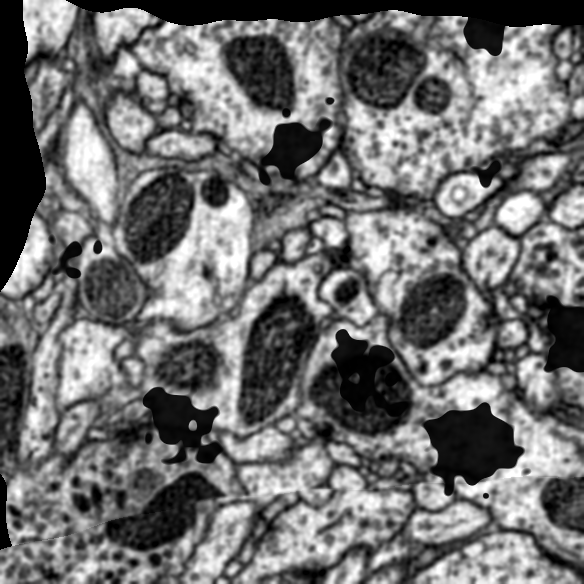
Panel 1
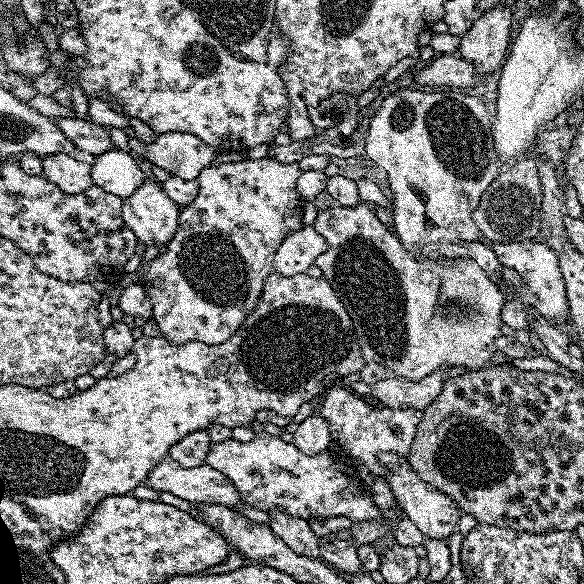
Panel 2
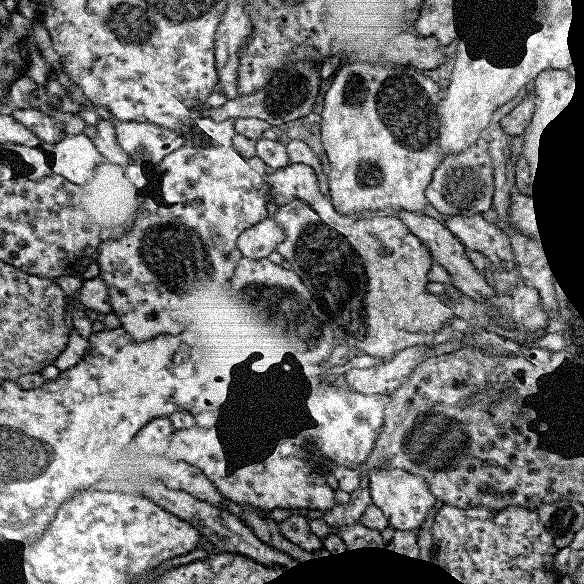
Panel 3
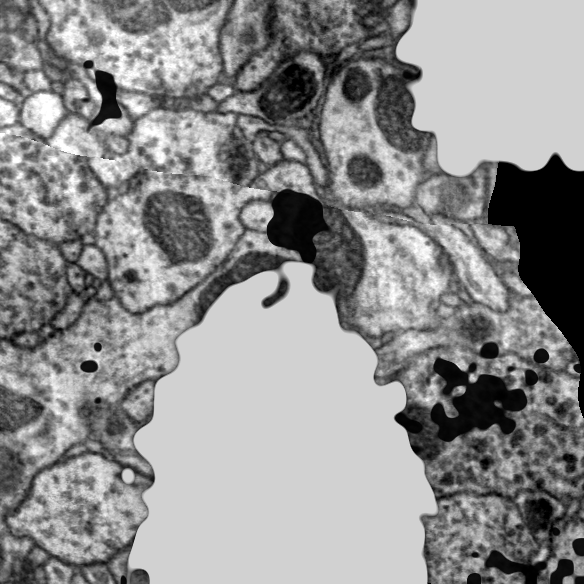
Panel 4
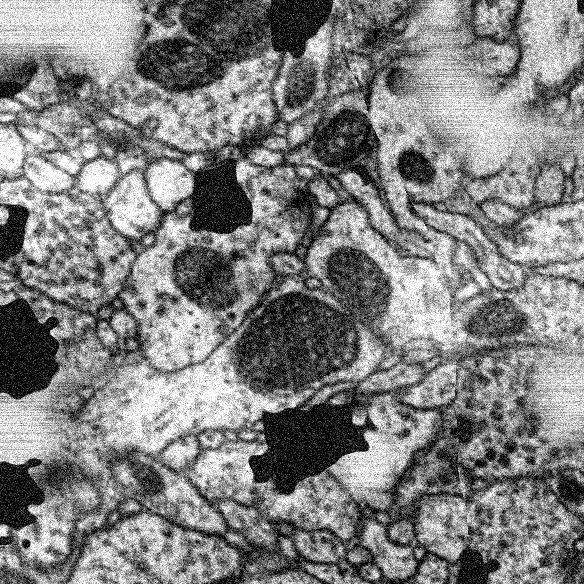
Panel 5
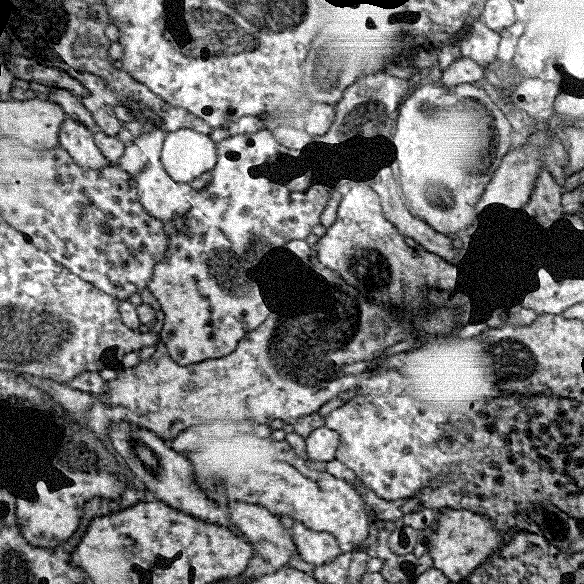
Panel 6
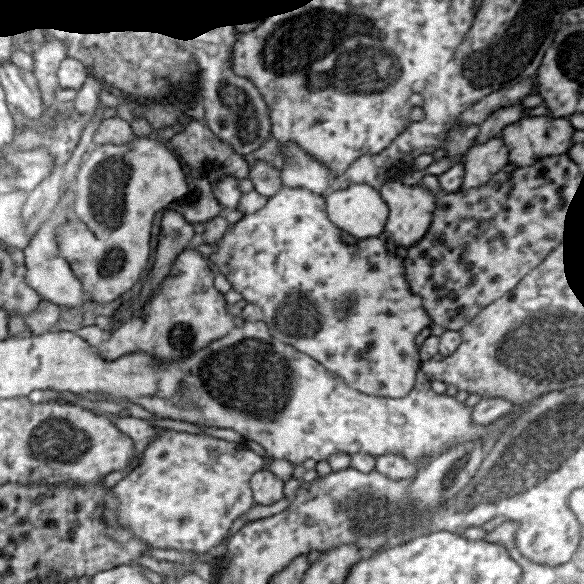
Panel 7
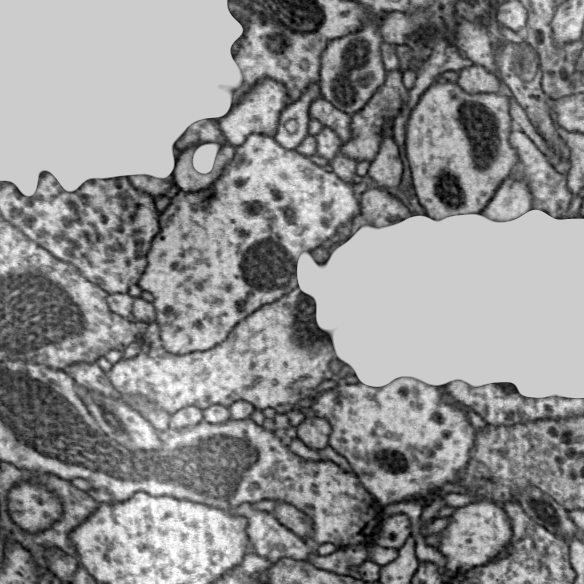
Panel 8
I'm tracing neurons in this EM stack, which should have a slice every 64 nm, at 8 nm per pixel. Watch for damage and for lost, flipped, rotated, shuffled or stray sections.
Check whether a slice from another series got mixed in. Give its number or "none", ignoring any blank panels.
none

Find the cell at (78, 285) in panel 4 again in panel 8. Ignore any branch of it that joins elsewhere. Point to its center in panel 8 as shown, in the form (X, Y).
(123, 304)

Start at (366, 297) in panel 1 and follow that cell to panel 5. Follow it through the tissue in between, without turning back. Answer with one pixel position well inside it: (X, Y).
(284, 264)

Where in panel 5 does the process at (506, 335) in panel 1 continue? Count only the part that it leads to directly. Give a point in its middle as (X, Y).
(126, 326)

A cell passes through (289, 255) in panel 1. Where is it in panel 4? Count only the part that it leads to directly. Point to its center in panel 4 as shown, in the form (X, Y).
(268, 151)

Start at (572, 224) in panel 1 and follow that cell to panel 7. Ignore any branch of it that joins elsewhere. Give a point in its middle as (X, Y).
(480, 162)

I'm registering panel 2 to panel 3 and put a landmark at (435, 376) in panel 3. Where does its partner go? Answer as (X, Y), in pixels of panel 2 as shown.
(472, 390)

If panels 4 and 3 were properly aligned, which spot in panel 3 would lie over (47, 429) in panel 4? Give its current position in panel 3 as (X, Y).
(63, 469)

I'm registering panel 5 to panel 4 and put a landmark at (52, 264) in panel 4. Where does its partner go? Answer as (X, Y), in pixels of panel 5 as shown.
(81, 327)

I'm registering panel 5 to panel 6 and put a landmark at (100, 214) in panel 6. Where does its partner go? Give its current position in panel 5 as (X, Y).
(68, 233)

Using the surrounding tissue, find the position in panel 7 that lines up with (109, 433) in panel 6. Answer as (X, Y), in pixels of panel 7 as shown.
(479, 459)

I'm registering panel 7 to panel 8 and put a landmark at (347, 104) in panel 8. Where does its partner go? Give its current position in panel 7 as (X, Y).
(241, 145)

